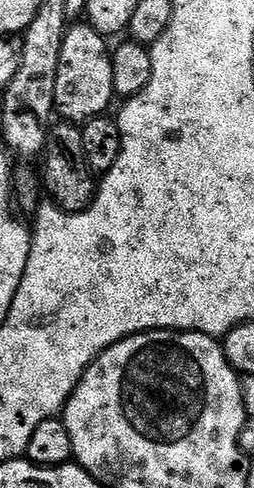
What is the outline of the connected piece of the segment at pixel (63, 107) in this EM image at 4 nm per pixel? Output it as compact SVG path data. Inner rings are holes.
M81 20L76 24L70 25L65 32L63 48L59 52L59 72L55 76L55 96L53 104L56 113L64 121L74 124L83 124L92 118L102 117L105 110L115 101L113 93L113 55L111 46L108 46L106 35L97 31L97 27L88 21Z

